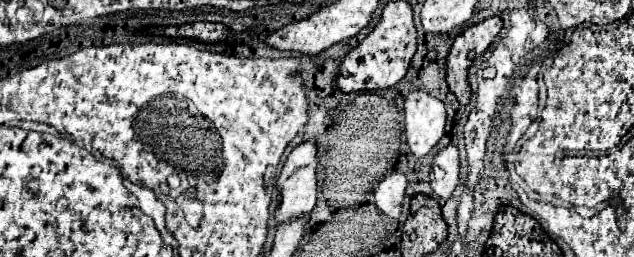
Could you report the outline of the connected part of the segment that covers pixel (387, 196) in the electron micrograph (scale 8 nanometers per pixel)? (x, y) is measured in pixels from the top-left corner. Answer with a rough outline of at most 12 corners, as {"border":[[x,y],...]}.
{"border":[[392,172],[378,184],[380,210],[398,210],[406,176]]}

